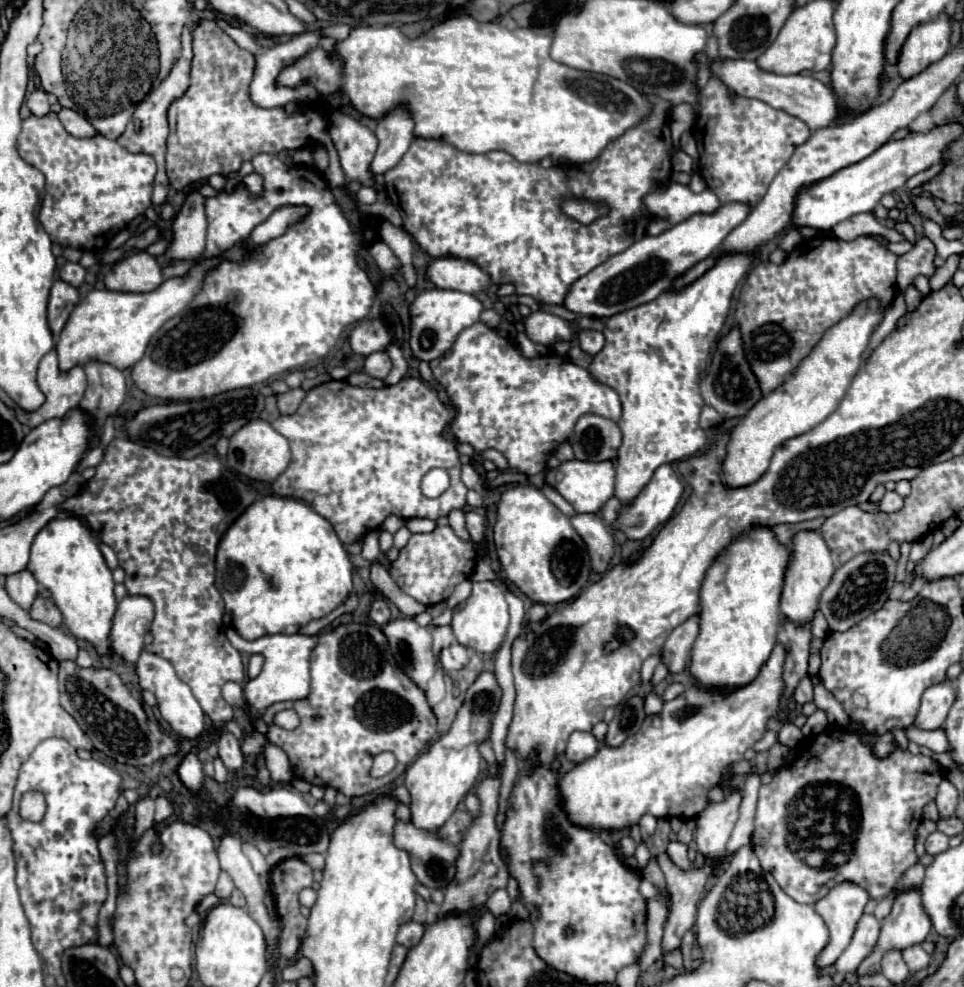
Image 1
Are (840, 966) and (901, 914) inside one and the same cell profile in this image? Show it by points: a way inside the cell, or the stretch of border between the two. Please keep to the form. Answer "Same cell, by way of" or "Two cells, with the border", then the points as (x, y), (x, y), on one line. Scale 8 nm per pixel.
Two cells, with the border (856, 973), (864, 959), (867, 959), (868, 955), (872, 954), (877, 945), (879, 934), (881, 933), (881, 920)

